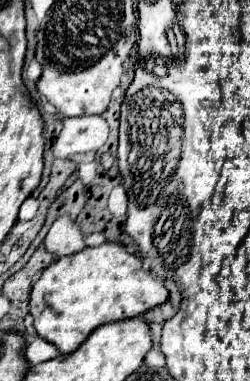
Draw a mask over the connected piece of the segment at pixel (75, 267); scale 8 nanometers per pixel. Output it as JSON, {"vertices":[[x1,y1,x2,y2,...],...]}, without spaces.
{"vertices":[[104,242,82,250,80,254,58,258,50,264,32,286,30,314,38,336,54,344,60,354,70,354,94,328,106,322,140,316,162,304,166,298,166,286,142,268,142,260,138,256,130,254,118,242]]}

